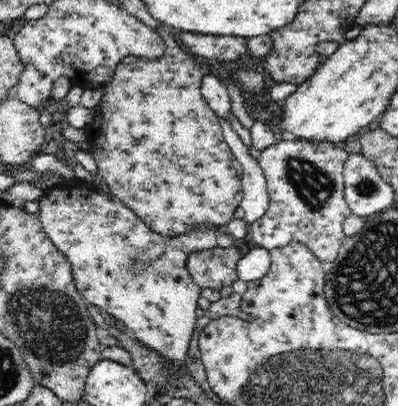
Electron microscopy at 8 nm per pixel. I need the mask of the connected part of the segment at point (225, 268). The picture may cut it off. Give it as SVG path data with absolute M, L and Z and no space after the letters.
M216 246L208 251L194 252L188 258L187 269L200 287L220 290L239 278L236 267L241 256L234 246Z

